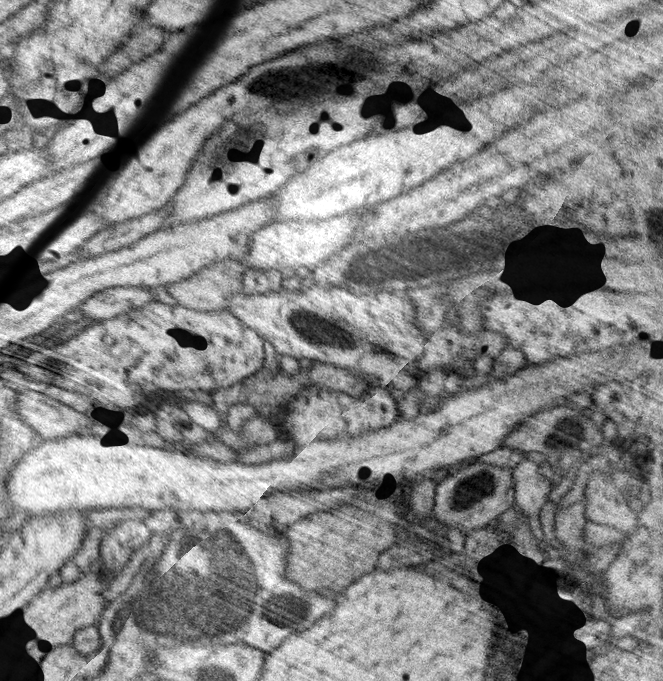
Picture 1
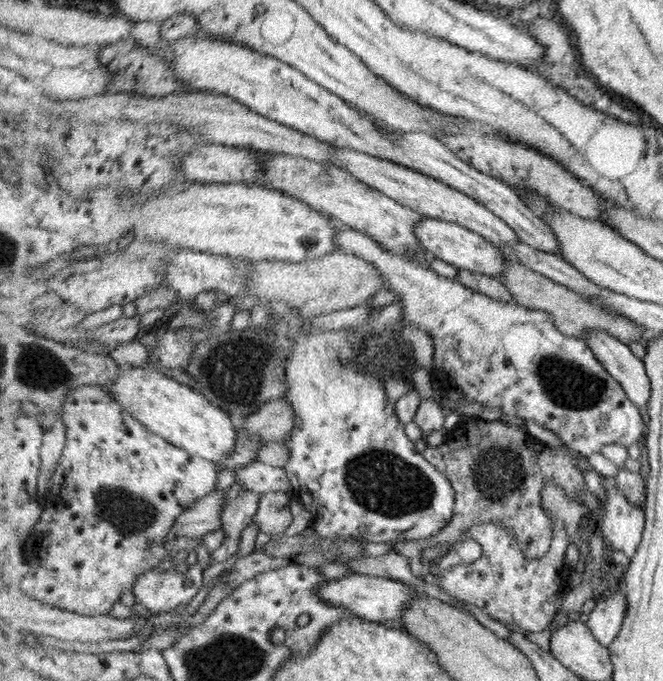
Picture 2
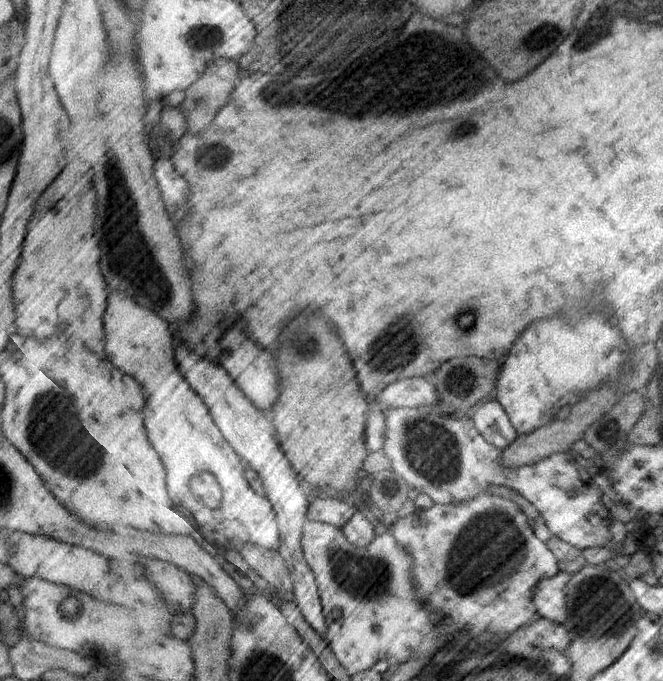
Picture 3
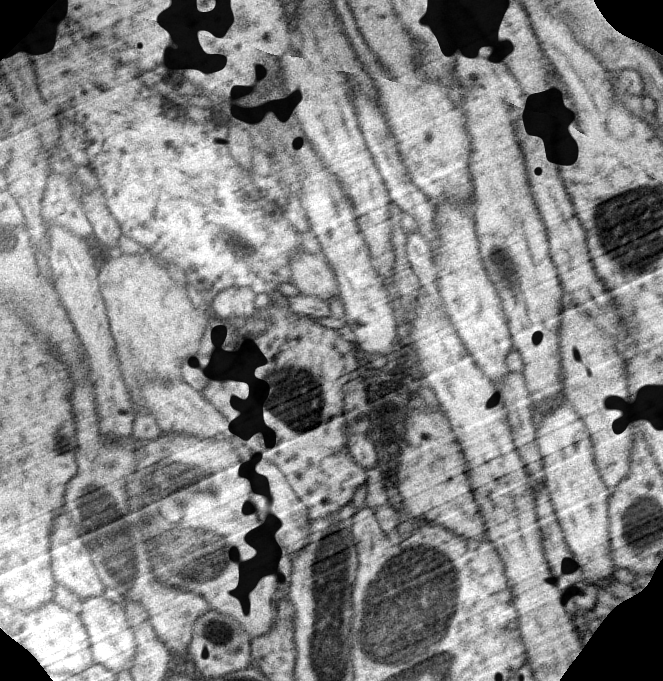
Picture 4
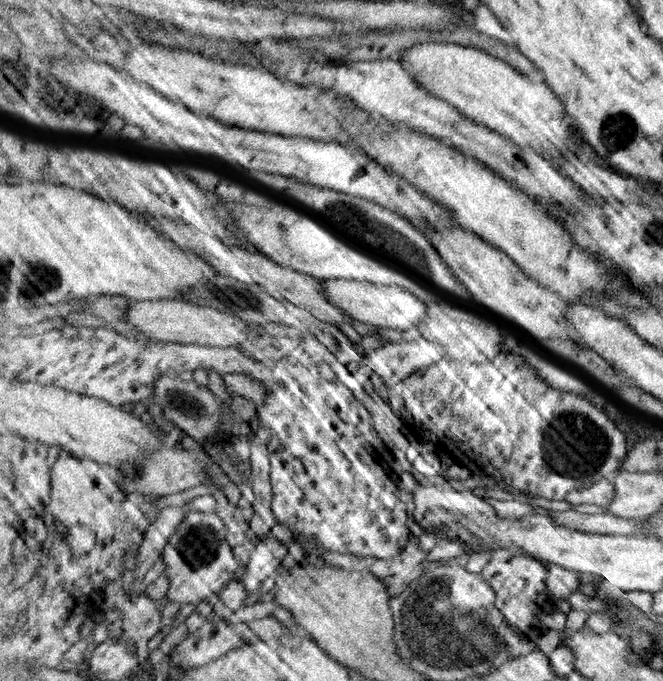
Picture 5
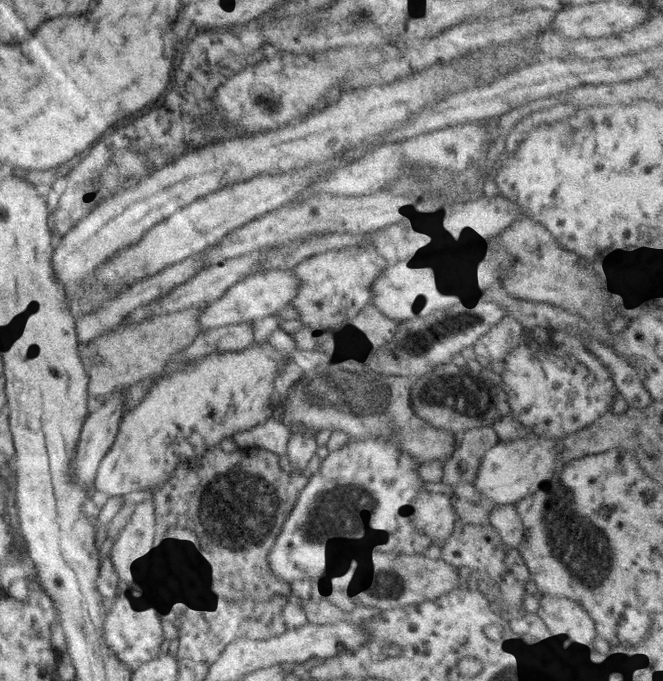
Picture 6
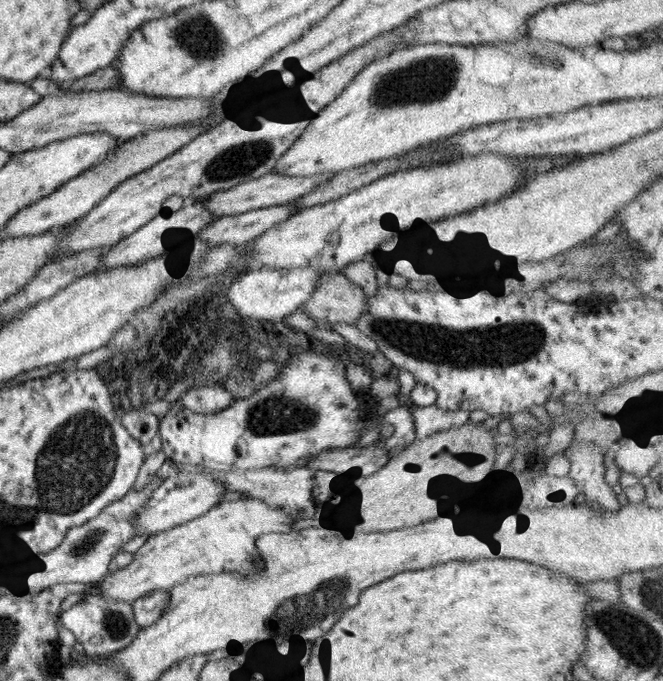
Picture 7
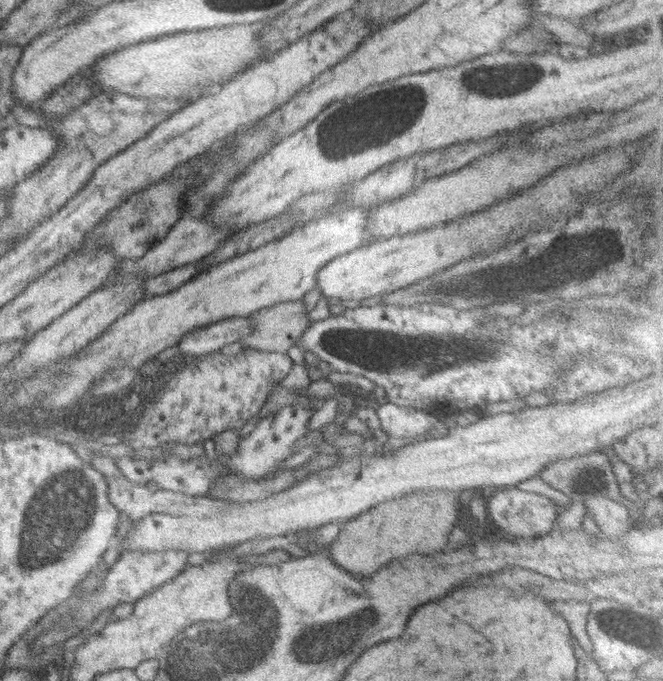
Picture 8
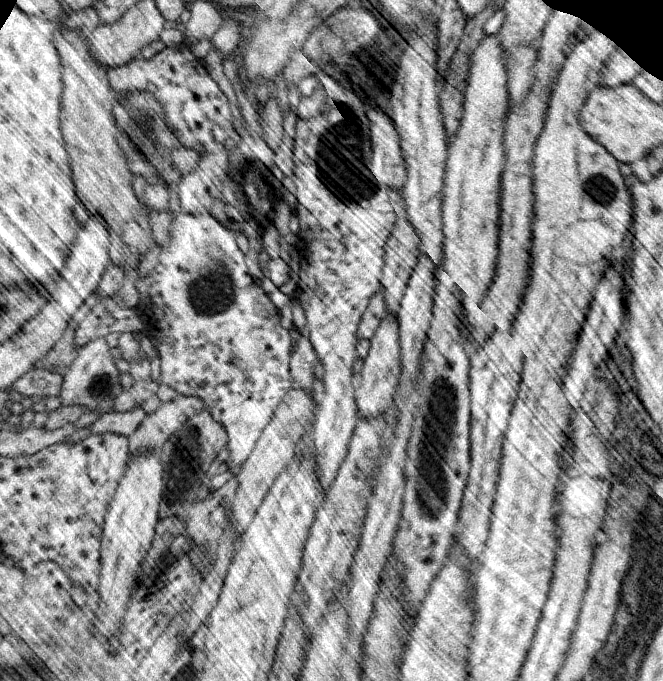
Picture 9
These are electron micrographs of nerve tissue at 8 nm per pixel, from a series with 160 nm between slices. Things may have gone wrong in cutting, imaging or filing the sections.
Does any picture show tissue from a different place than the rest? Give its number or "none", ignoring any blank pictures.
3

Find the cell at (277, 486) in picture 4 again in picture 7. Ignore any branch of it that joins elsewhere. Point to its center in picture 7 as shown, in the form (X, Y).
(186, 496)

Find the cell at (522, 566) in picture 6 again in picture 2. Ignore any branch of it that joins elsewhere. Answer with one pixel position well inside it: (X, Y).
(273, 515)

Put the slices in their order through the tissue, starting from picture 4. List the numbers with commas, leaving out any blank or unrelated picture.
4, 7, 8, 1, 5, 9, 2, 6

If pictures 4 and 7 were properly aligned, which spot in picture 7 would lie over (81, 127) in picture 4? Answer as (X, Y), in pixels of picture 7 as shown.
(632, 379)

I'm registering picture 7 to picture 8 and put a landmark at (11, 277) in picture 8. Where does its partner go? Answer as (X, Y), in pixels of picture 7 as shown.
(25, 221)

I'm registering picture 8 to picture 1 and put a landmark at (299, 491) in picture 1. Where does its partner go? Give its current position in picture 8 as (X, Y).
(317, 522)

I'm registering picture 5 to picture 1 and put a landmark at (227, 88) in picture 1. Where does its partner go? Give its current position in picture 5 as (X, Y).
(375, 184)

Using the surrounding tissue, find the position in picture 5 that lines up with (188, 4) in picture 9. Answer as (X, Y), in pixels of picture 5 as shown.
(593, 638)

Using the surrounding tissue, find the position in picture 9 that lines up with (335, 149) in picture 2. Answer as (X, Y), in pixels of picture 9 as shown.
(398, 495)

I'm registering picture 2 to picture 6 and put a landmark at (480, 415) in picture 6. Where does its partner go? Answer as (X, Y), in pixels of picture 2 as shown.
(252, 382)

